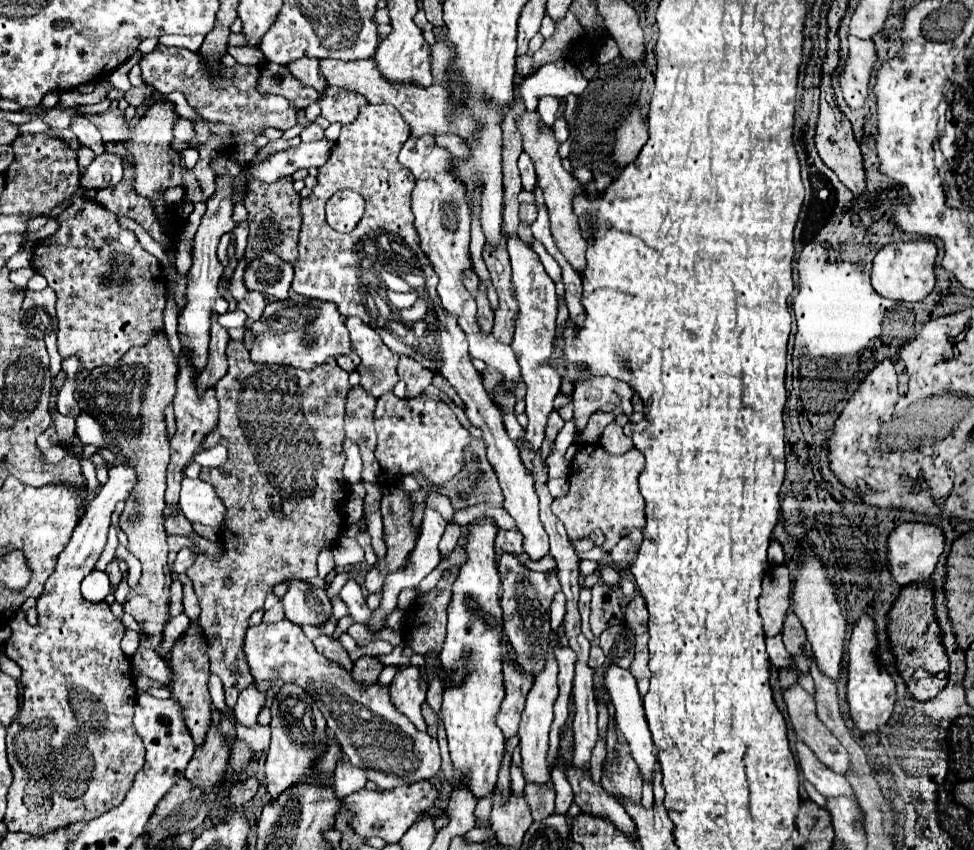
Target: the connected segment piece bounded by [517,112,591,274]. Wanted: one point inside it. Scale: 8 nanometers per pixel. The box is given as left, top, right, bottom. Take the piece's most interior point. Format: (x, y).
(560, 187)

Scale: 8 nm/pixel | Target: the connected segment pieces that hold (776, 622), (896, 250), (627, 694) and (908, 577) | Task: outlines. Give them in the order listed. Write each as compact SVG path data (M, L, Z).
M775 564L763 578L763 594L759 596L759 614L763 618L765 636L775 636L781 632L789 602L791 602L789 566Z
M917 240L917 242L891 242L885 244L875 260L871 282L873 288L891 300L907 300L917 302L923 300L935 288L935 260L937 260L937 246L931 240Z
M611 664L607 670L605 670L605 688L607 688L607 694L611 698L611 704L615 706L615 720L617 720L617 728L621 732L621 736L627 740L629 744L629 750L631 750L631 758L635 760L637 768L639 768L639 774L643 778L643 782L649 782L653 784L653 774L655 774L655 764L657 764L657 756L655 756L655 748L653 748L653 740L651 740L651 732L649 732L649 726L647 726L647 720L645 720L645 712L643 712L643 700L637 692L637 684L635 684L635 678L631 676L629 670L623 670L615 664Z
M905 522L899 524L891 536L889 536L889 568L893 574L893 580L901 586L911 582L921 582L929 578L935 570L935 564L939 556L943 554L945 546L945 532L939 524L931 522Z

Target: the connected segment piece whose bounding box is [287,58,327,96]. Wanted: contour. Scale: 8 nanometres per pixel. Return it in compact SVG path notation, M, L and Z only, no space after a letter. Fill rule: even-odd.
M299 58L293 64L287 64L287 68L291 70L291 74L297 80L303 80L303 84L311 84L311 88L315 88L319 92L319 96L325 92L327 82L325 82L323 74L319 72L319 60Z

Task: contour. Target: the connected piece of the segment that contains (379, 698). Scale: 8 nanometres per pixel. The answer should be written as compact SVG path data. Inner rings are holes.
M281 620L277 624L251 626L245 634L245 654L255 680L281 680L295 682L307 690L317 702L327 720L327 728L335 734L349 762L367 774L379 790L411 786L431 780L441 770L441 754L437 738L419 732L407 716L395 712L387 684L359 684L349 670L325 660L315 652L313 642L303 634L297 624ZM387 728L401 728L387 730Z

